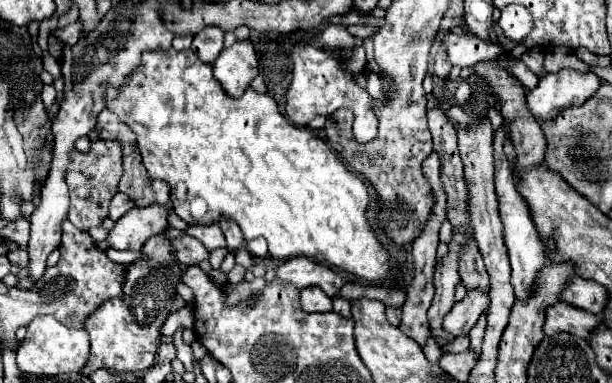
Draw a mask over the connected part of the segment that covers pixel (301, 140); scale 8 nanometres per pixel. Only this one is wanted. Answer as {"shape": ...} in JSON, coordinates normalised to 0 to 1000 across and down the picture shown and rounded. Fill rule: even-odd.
{"shape":[[[279,123],[235,144],[198,232],[175,238],[172,264],[175,285],[224,347],[224,379],[240,452],[247,467],[263,467],[279,483],[283,551],[309,587],[342,587],[355,582],[358,567],[374,567],[387,577],[404,629],[433,619],[446,676],[466,681],[498,666],[554,697],[600,739],[639,723],[632,687],[636,661],[596,567],[603,535],[596,478],[574,452],[511,342],[479,326],[462,305],[443,248],[423,248],[407,227],[397,253],[381,258],[368,248],[355,206],[348,206],[345,170],[328,164],[312,128],[288,133]],[[319,520],[322,556],[312,551]]]}

